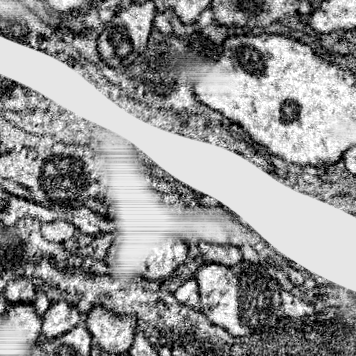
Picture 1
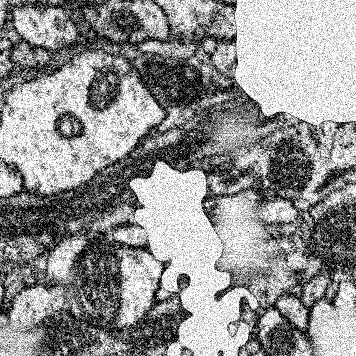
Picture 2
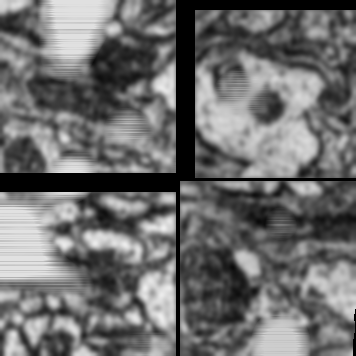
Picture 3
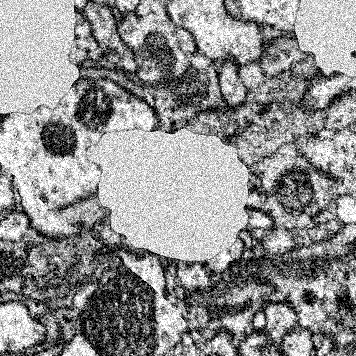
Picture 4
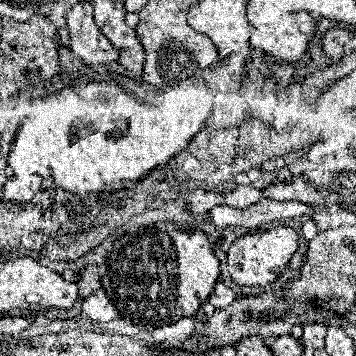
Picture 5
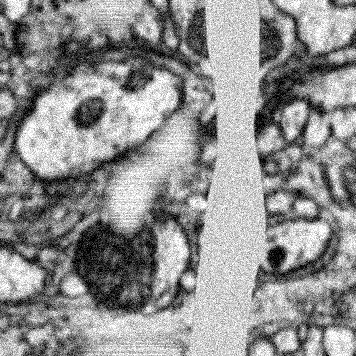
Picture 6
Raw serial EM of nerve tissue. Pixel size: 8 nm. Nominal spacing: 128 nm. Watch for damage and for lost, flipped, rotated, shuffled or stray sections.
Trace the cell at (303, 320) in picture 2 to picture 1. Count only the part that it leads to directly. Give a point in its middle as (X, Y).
(60, 318)

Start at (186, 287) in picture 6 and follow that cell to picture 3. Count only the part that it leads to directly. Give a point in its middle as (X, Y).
(133, 315)

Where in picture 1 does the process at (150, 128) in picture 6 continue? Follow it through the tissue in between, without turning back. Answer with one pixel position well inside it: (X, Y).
(300, 111)

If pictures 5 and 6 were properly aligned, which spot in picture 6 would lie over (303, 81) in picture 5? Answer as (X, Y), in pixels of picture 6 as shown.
(335, 68)

